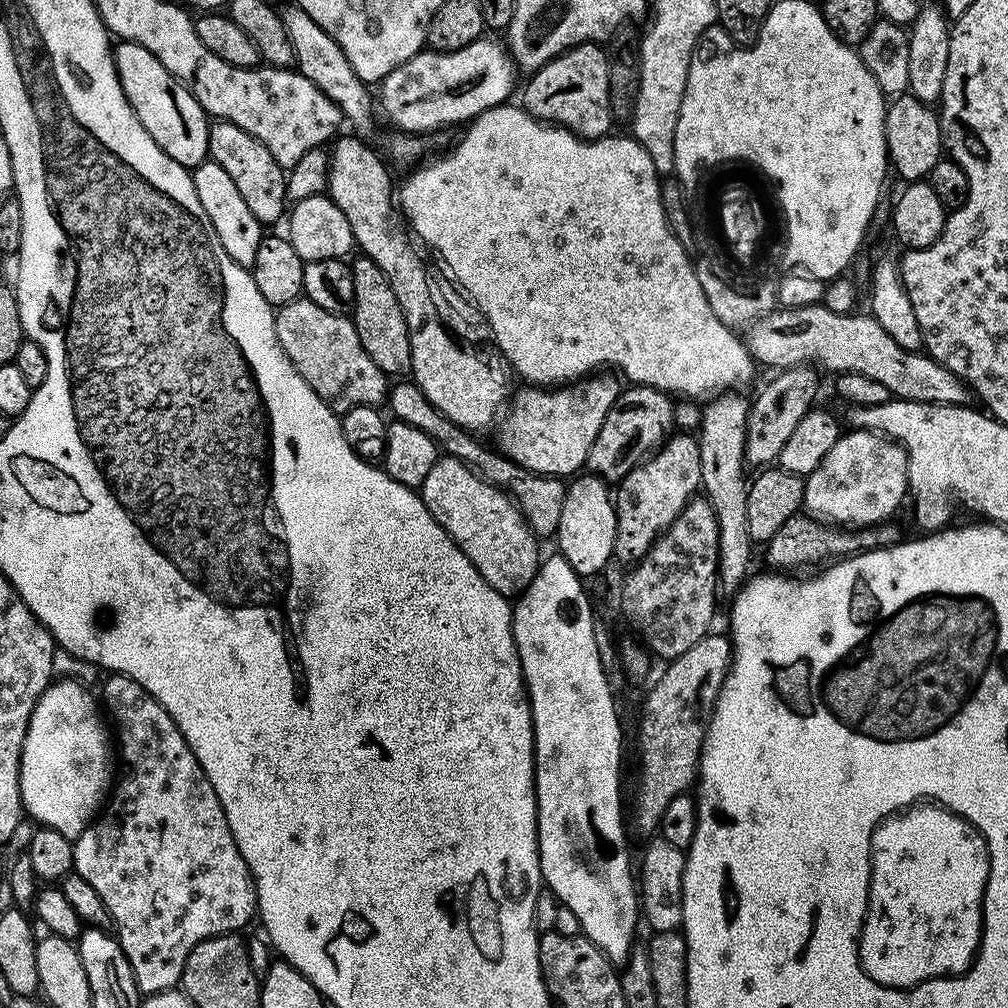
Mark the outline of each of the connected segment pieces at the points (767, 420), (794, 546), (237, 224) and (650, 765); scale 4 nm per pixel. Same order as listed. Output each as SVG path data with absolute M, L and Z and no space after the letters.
M798 364L795 368L786 368L775 373L776 376L751 401L746 422L746 450L744 459L747 465L754 468L775 463L783 446L794 434L798 422L806 413L812 411L817 403L816 391L820 388L820 380L816 377L817 369L807 364Z
M797 514L778 529L778 534L774 534L774 538L770 538L768 543L763 545L764 560L772 567L769 569L788 574L793 571L791 568L804 568L807 564L824 566L841 558L855 556L858 552L873 552L875 548L888 548L892 544L901 543L902 540L899 526L892 523L896 522L849 530L844 526L829 526L811 514Z
M211 158L199 164L197 168L191 169L194 190L198 190L198 202L202 202L202 210L206 210L206 218L214 226L214 234L218 234L218 242L222 242L222 250L230 254L238 266L251 270L254 266L254 258L258 254L260 241L264 239L265 229L250 214L250 206L246 206L246 201L242 194L238 194L238 186L234 186L234 181L222 166L218 166Z
M709 634L702 637L686 654L671 661L668 668L656 680L656 685L648 692L644 705L640 708L640 729L636 732L636 748L640 751L640 781L636 784L636 797L630 804L630 816L636 819L636 828L644 835L651 837L659 829L662 814L675 796L685 795L697 783L700 767L700 751L704 745L704 735L708 721L714 715L712 707L716 699L721 699L725 683L730 675L734 653L729 637Z

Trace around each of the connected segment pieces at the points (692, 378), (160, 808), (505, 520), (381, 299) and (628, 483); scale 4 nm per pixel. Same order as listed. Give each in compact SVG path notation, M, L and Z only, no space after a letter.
M505 102L499 108L487 108L475 116L464 130L460 141L445 156L429 164L421 163L409 171L413 172L398 188L398 207L411 235L421 245L429 244L448 263L453 278L472 295L473 302L488 319L488 328L496 339L495 347L504 355L511 371L524 379L521 381L532 386L563 386L591 377L601 370L615 370L617 373L624 372L623 379L628 379L633 385L661 388L680 398L708 398L713 395L711 392L727 393L727 388L744 390L742 388L755 378L758 365L748 353L747 343L741 337L739 340L737 333L727 328L716 317L714 310L710 310L710 302L706 302L706 294L702 294L702 286L698 282L693 257L688 257L689 249L679 244L667 224L662 180L656 177L657 166L635 138L628 134L609 134L597 140L585 140L566 128L535 120L523 107L516 105L515 108L512 102Z
M112 674L107 678L109 680L104 684L102 704L110 720L110 715L112 715L113 721L111 720L111 723L114 725L115 735L116 732L120 735L120 760L124 763L124 773L121 776L119 773L114 784L114 791L107 801L106 807L99 813L98 818L93 819L86 831L73 843L74 871L82 878L86 878L86 882L90 882L90 886L94 886L98 898L102 898L111 923L114 925L115 935L118 937L122 950L134 970L136 985L140 987L141 993L165 992L167 988L175 988L179 985L186 958L190 954L190 950L194 950L194 946L198 946L198 942L202 942L211 936L239 933L244 930L240 928L247 926L248 919L251 916L253 919L257 915L256 885L253 884L252 875L246 866L246 858L242 858L242 854L234 842L234 834L230 834L230 826L226 822L222 802L218 802L218 794L214 794L214 786L210 786L210 778L206 778L198 758L194 758L186 738L180 732L180 727L174 722L174 718L170 718L170 714L164 707L146 689L138 686L138 682L131 680L129 676Z
M453 456L437 459L418 492L426 510L430 510L442 530L446 530L494 590L509 598L524 591L540 566L542 552L536 549L537 537L532 535L524 515L507 492L487 484Z
M363 254L357 255L356 261L351 261L352 285L354 286L354 298L350 309L350 319L352 325L358 330L358 339L362 342L362 350L370 354L370 359L378 370L382 370L385 377L404 378L411 373L412 359L410 358L410 334L406 330L406 318L402 318L402 306L398 306L398 298L394 298L394 290L390 290L390 282L382 270Z
M673 434L664 441L661 448L649 455L637 468L625 474L622 481L624 496L617 495L616 537L614 538L613 557L621 560L624 566L637 564L650 546L666 529L674 518L701 491L702 454L697 437L692 434Z

